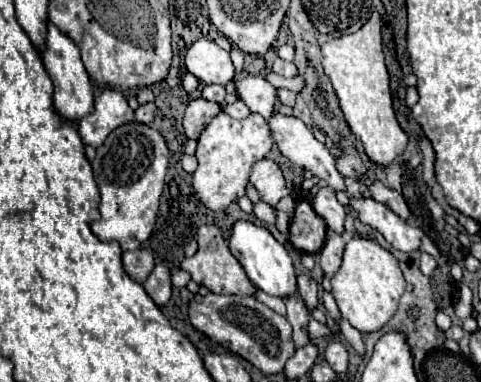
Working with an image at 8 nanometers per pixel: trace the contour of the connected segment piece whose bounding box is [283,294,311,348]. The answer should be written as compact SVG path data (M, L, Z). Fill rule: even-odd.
M297 294L283 298L285 306L287 306L287 320L293 326L293 342L297 348L305 346L309 342L307 338L307 322L311 318L309 308L303 304L303 300L299 300Z

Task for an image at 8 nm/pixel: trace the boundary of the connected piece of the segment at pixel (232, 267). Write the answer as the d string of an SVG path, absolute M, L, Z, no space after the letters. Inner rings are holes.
M215 224L201 226L197 232L197 242L199 242L199 252L191 258L185 258L179 266L181 270L189 272L197 284L205 284L211 292L217 292L217 294L237 294L237 296L253 296L255 294L257 288L247 278L239 260L229 252L225 238L221 236L221 230Z

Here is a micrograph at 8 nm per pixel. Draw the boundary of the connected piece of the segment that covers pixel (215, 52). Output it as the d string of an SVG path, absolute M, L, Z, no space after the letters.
M205 38L197 40L187 50L185 66L203 84L221 84L221 86L225 86L235 76L235 68L233 68L233 62L229 58L229 52L225 52L215 42L209 42Z

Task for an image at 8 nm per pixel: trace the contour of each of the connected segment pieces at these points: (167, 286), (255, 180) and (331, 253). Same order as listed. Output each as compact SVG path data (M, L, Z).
M157 264L151 272L151 276L143 284L145 292L153 298L157 306L163 306L171 298L171 272L167 266Z
M261 158L259 162L255 162L251 172L251 184L259 190L263 202L271 206L275 206L283 196L289 194L281 168L269 158Z
M351 210L347 212L347 222L345 222L345 232L343 234L335 234L335 232L327 232L327 240L323 250L319 252L319 264L325 272L327 278L331 278L339 266L341 266L341 258L343 258L343 248L345 244L353 238L355 228L353 228L353 214Z

